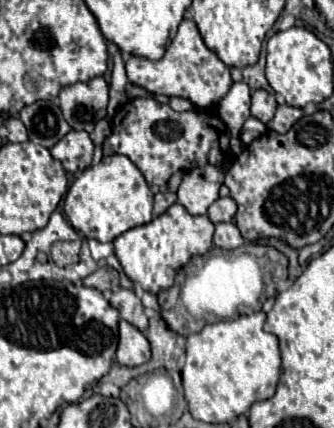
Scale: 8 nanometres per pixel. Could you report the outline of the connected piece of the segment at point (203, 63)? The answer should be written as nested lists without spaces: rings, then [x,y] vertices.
[[[185,18],[179,24],[179,32],[177,32],[175,40],[171,42],[165,58],[147,60],[147,58],[129,56],[125,62],[125,68],[127,68],[129,82],[133,82],[135,86],[141,86],[151,94],[185,98],[197,108],[215,106],[229,92],[229,88],[233,84],[229,68],[217,58],[217,54],[213,54],[205,46],[205,42],[197,30],[197,24],[189,18]]]

